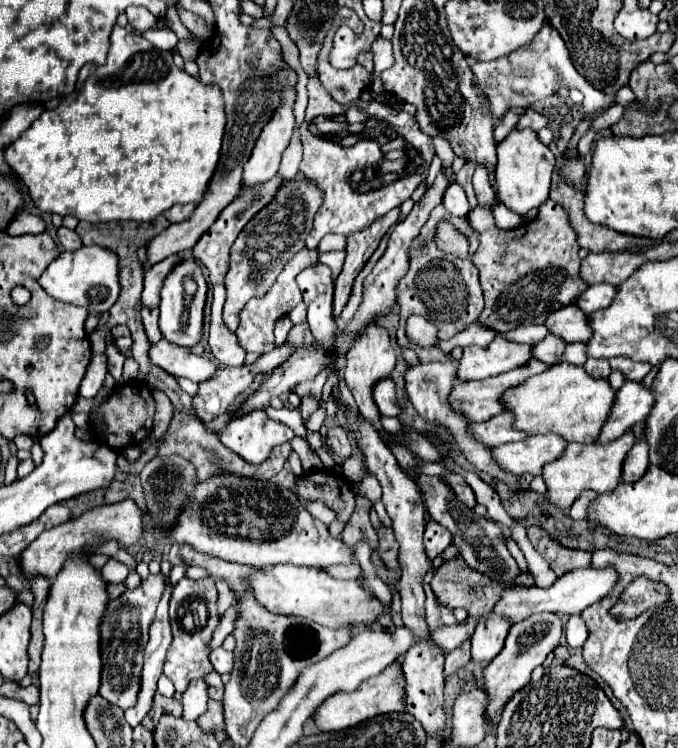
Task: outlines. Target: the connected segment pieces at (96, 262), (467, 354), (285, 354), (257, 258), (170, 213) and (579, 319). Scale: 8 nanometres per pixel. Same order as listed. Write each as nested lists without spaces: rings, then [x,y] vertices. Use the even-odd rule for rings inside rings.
[[[81,246],[75,252],[61,252],[61,256],[49,264],[39,278],[39,284],[57,300],[85,306],[91,312],[107,312],[121,294],[119,284],[119,258],[115,252],[103,246]]]
[[[495,336],[495,340],[485,348],[469,346],[463,350],[457,376],[461,380],[483,380],[483,378],[519,368],[529,358],[533,358],[531,344],[519,344],[519,342],[505,340],[501,336]]]
[[[287,342],[287,344],[283,344],[281,348],[275,348],[275,350],[271,350],[269,354],[263,354],[263,356],[257,360],[259,374],[267,374],[269,370],[273,370],[273,368],[277,368],[281,362],[285,362],[285,358],[289,358],[289,356],[293,354],[293,348],[295,348],[295,344]]]
[[[309,178],[283,180],[273,202],[259,210],[241,230],[231,248],[231,266],[225,274],[227,302],[223,308],[223,322],[229,332],[237,330],[237,316],[243,304],[253,296],[263,296],[279,276],[281,268],[305,246],[305,238],[313,226],[313,218],[321,208],[321,202],[323,194],[317,182],[309,182]]]
[[[179,204],[165,212],[167,220],[171,220],[171,222],[181,222],[181,220],[189,218],[189,214],[191,214],[191,206],[179,206]]]
[[[563,306],[547,318],[547,328],[551,334],[561,336],[565,342],[587,342],[591,338],[589,316],[577,306]]]

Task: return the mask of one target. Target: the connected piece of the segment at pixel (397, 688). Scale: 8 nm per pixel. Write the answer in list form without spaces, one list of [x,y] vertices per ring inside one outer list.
[[[401,660],[389,664],[379,676],[367,678],[365,682],[359,684],[355,692],[337,692],[329,696],[319,708],[317,708],[317,718],[315,724],[321,730],[343,730],[351,728],[367,718],[373,718],[377,714],[387,714],[387,712],[401,712],[405,710],[405,676],[401,668]]]

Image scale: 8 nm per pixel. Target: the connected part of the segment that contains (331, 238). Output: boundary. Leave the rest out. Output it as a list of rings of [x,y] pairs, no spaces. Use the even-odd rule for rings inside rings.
[[[327,234],[317,246],[317,250],[321,254],[327,250],[341,250],[341,248],[345,248],[345,236],[343,234]]]

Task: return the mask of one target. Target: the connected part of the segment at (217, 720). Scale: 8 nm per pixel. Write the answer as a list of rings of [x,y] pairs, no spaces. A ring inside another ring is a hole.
[[[211,698],[209,704],[207,704],[207,712],[201,714],[197,718],[197,722],[201,722],[201,728],[207,730],[207,732],[221,730],[223,728],[223,704]]]

